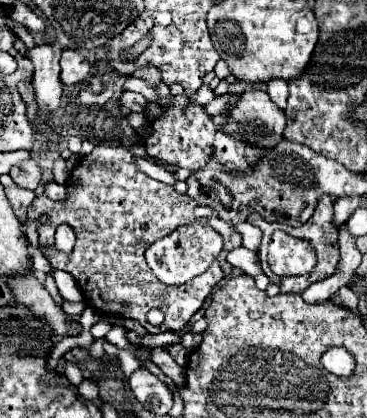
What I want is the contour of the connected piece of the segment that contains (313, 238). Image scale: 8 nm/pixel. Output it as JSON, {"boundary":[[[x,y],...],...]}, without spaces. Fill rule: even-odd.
{"boundary":[[[324,197],[324,201],[320,201],[320,205],[316,207],[314,215],[312,215],[304,225],[300,225],[300,227],[292,227],[288,224],[264,221],[264,217],[257,213],[252,213],[256,214],[256,217],[250,217],[250,219],[248,219],[252,225],[256,225],[256,227],[260,227],[260,229],[264,231],[264,237],[262,237],[262,245],[260,245],[258,257],[260,257],[262,269],[264,269],[264,273],[270,277],[270,281],[272,281],[272,283],[282,283],[282,293],[302,293],[302,291],[306,291],[312,283],[322,281],[322,279],[326,279],[326,277],[330,277],[330,275],[334,273],[336,263],[338,263],[338,259],[340,259],[340,253],[338,253],[338,237],[336,237],[338,231],[336,231],[336,227],[332,225],[332,203],[334,203],[334,197]],[[276,230],[286,231],[286,233],[290,233],[292,237],[304,239],[304,241],[308,241],[308,243],[314,247],[314,251],[316,251],[316,265],[312,267],[310,273],[306,273],[306,279],[278,277],[274,271],[270,271],[270,265],[268,265],[268,261],[266,261],[266,251],[268,251],[270,237],[272,237],[272,233]]]}

